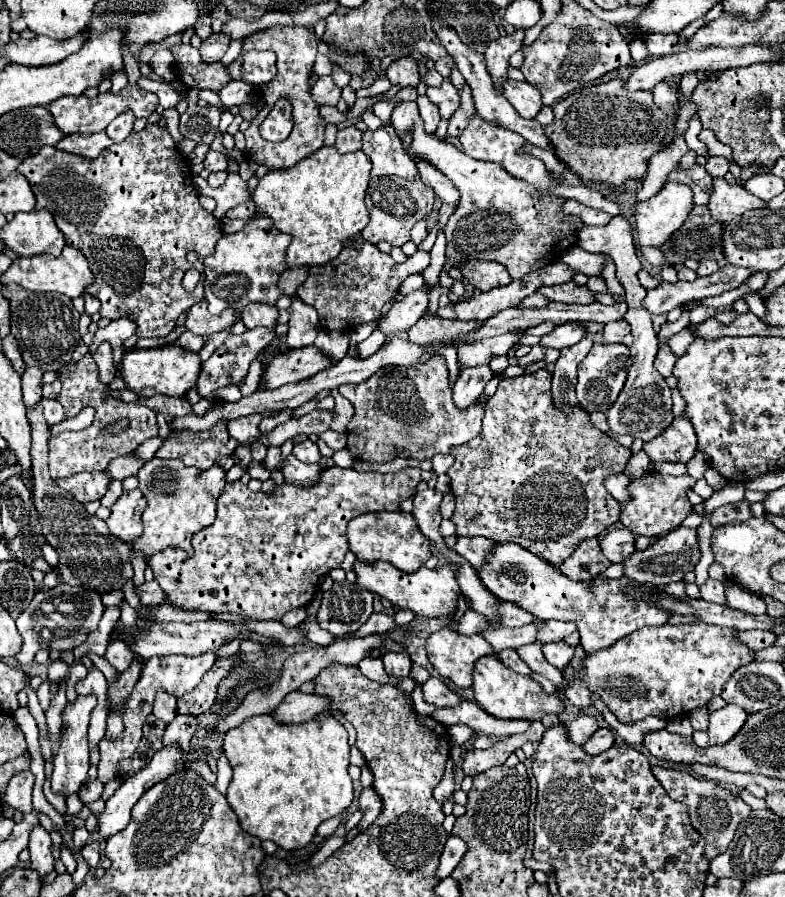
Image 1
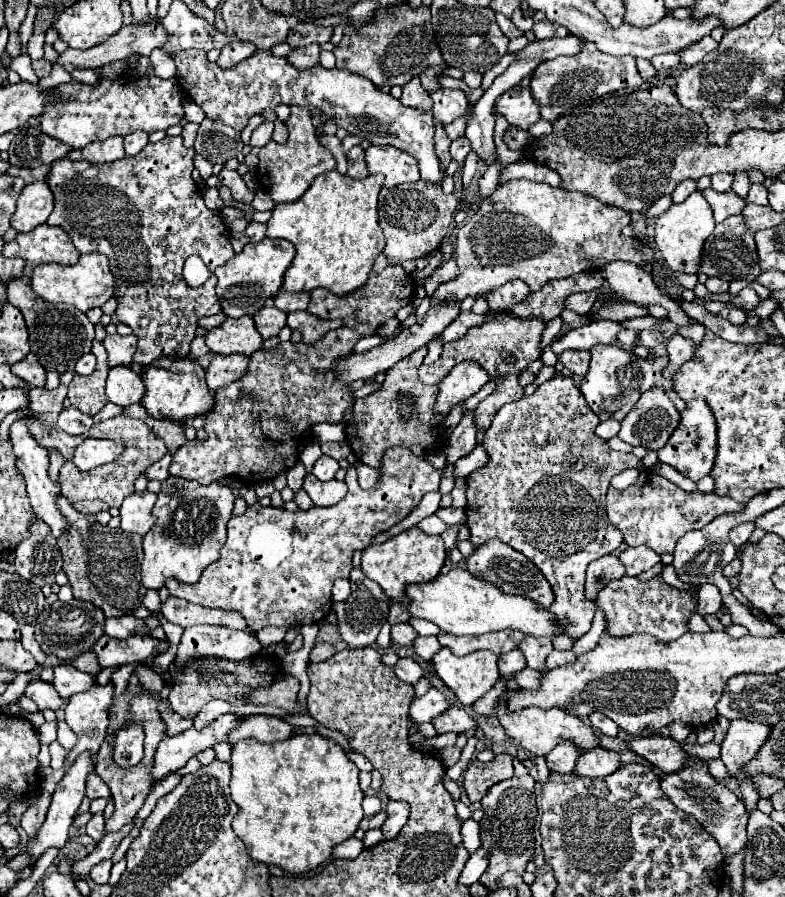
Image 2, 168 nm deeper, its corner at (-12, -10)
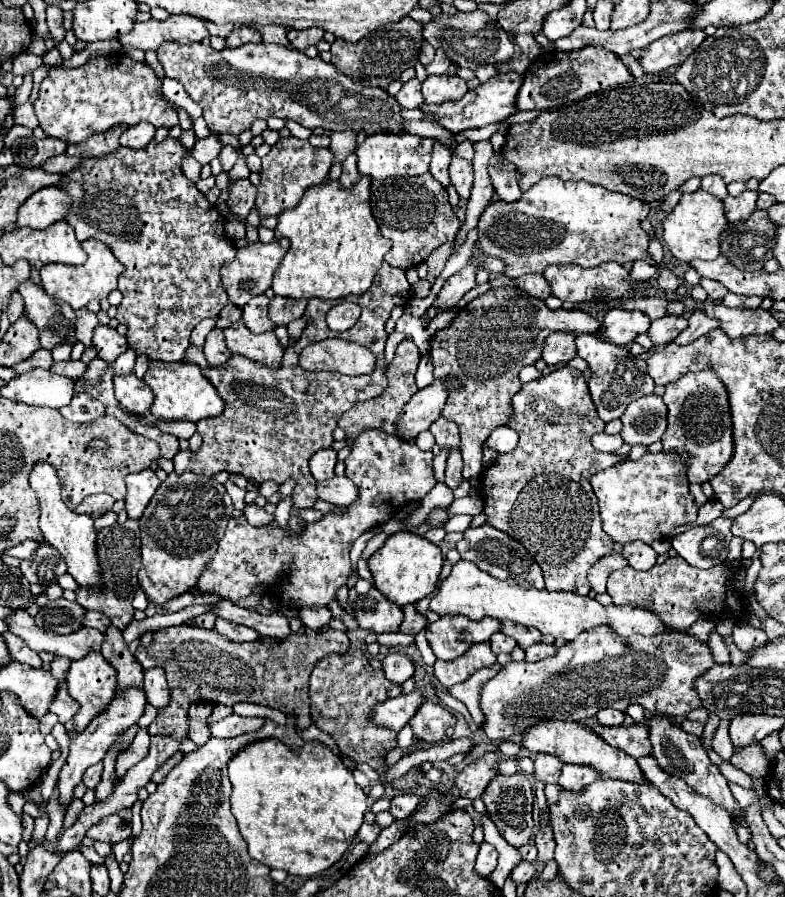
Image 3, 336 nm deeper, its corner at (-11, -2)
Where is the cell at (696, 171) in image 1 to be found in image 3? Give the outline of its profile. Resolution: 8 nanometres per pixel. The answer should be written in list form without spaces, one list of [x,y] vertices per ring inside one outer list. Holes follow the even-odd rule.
[[[743,191],[739,197],[727,197],[723,203],[727,207],[727,219],[731,223],[745,221],[751,217],[751,213],[757,209],[757,191]]]

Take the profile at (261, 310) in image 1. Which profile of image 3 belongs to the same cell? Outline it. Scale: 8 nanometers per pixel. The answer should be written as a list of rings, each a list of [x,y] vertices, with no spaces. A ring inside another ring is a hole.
[[[259,295],[255,299],[251,299],[251,303],[247,303],[243,307],[243,317],[241,321],[245,323],[245,327],[251,333],[265,333],[265,331],[273,331],[273,323],[267,319],[267,305],[269,305],[269,297],[267,295]]]

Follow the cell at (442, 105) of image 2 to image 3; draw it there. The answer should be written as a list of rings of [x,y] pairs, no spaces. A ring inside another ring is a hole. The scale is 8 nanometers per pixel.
[[[429,75],[423,81],[425,103],[443,103],[443,99],[459,99],[467,93],[467,83],[459,75]]]

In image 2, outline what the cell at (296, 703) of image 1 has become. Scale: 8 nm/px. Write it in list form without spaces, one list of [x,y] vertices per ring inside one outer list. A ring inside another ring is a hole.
[[[252,715],[246,717],[236,731],[232,731],[232,737],[228,739],[232,745],[244,737],[254,737],[262,743],[274,743],[284,741],[294,735],[294,725],[286,723],[282,717],[270,717],[270,715]]]

